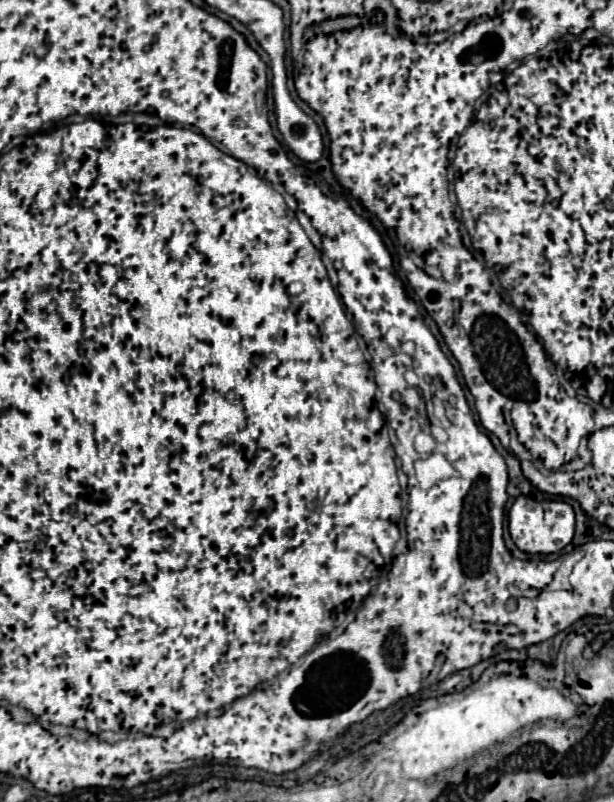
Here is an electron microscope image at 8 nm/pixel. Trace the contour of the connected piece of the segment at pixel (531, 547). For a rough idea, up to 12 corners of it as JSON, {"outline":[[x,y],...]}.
{"outline":[[518,496],[508,512],[514,544],[560,552],[574,538],[568,502]]}

